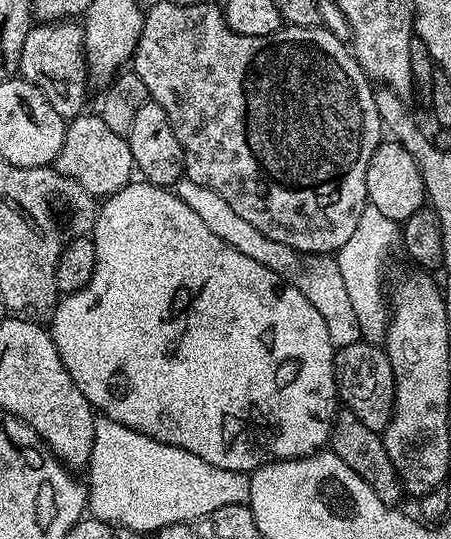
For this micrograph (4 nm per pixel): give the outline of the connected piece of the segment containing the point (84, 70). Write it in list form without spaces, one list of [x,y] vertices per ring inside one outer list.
[[[41,22],[30,28],[23,41],[19,76],[43,90],[43,98],[55,106],[55,114],[66,118],[82,115],[91,85],[89,63],[85,60],[84,27],[77,22]]]

